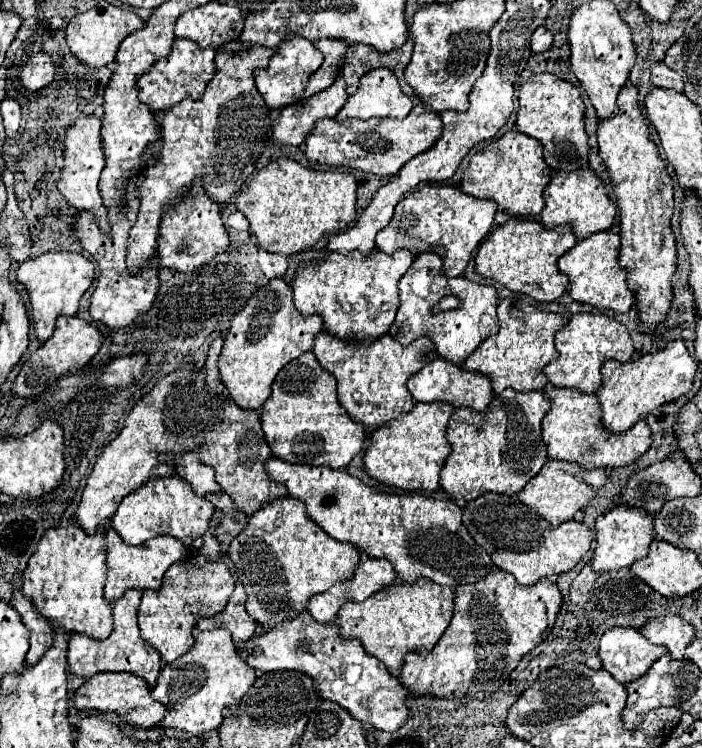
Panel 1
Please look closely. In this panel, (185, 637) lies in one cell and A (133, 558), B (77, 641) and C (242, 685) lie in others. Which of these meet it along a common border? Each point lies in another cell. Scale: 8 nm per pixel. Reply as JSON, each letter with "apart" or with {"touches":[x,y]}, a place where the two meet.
{"A":{"touches":[163,576]},"B":{"touches":[141,634]},"C":{"touches":[186,651]}}

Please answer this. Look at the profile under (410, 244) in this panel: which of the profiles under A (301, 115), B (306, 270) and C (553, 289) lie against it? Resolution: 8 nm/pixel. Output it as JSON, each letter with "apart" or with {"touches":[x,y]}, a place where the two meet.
{"A":"apart","B":{"touches":[395,251]},"C":{"touches":[482,241]}}

